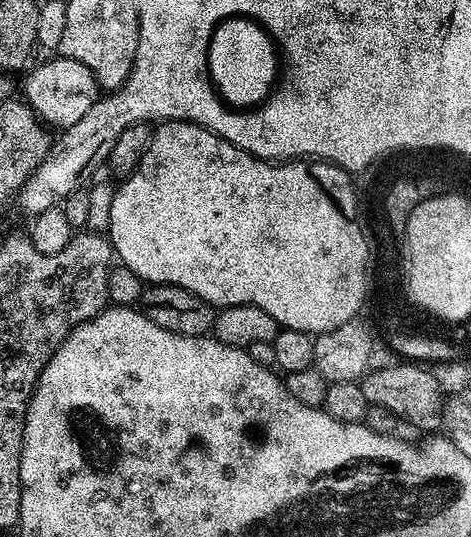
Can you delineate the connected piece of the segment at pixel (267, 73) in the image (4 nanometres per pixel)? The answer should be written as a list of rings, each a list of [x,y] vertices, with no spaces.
[[[228,22],[214,38],[210,54],[210,76],[218,82],[218,106],[229,115],[258,114],[258,104],[264,102],[266,88],[272,80],[274,68],[284,62],[284,52],[276,40],[262,28],[250,22]]]

